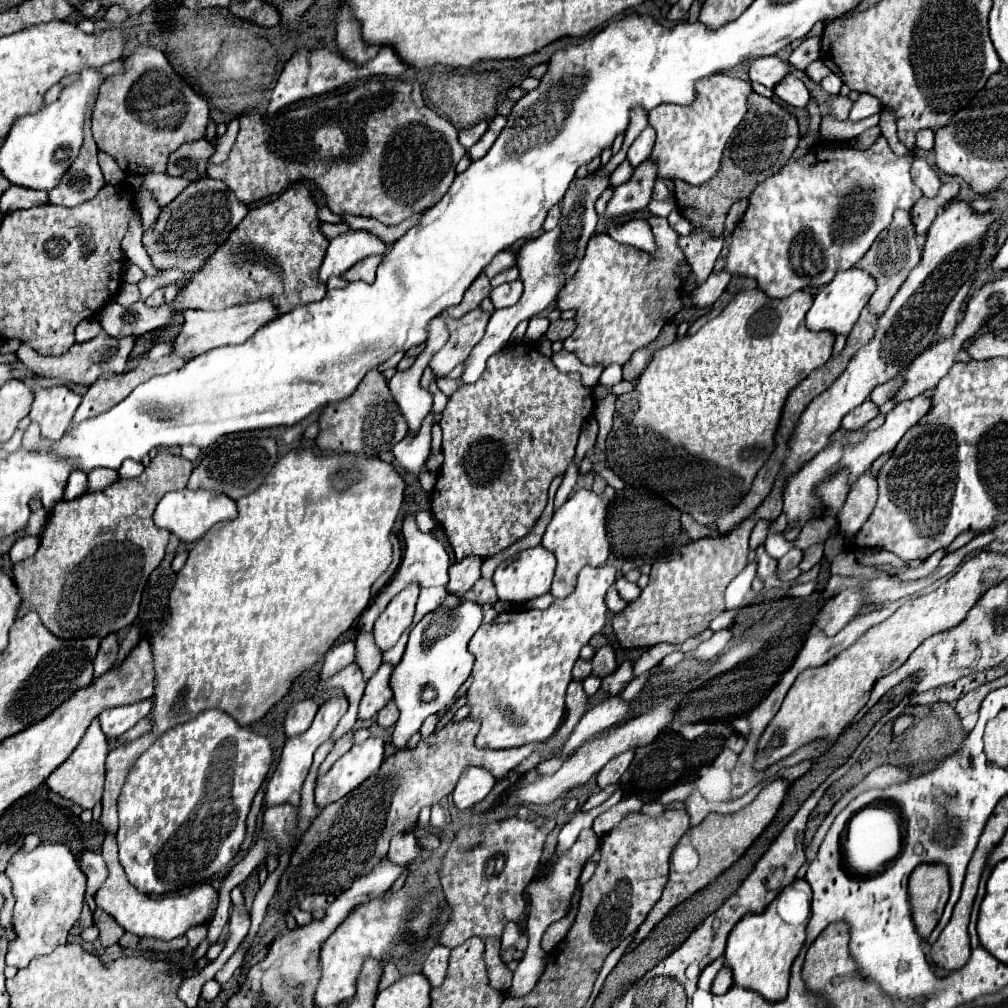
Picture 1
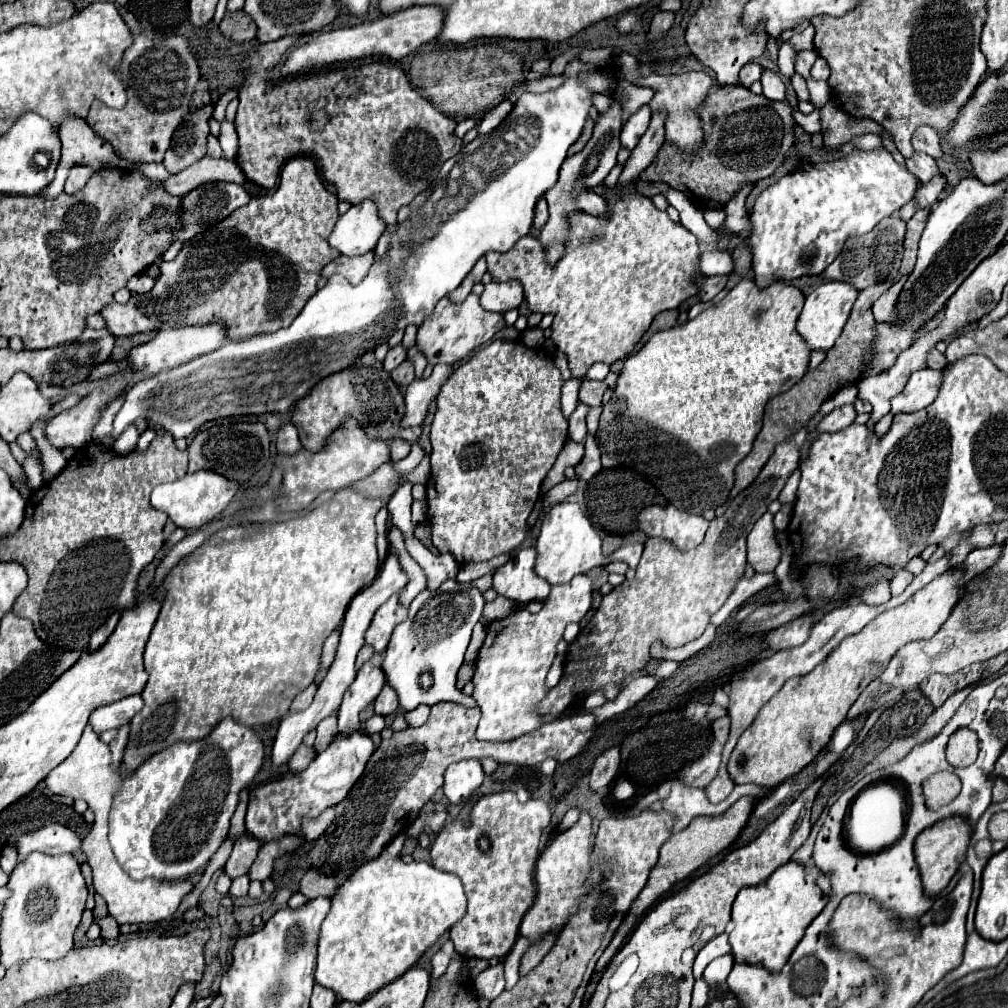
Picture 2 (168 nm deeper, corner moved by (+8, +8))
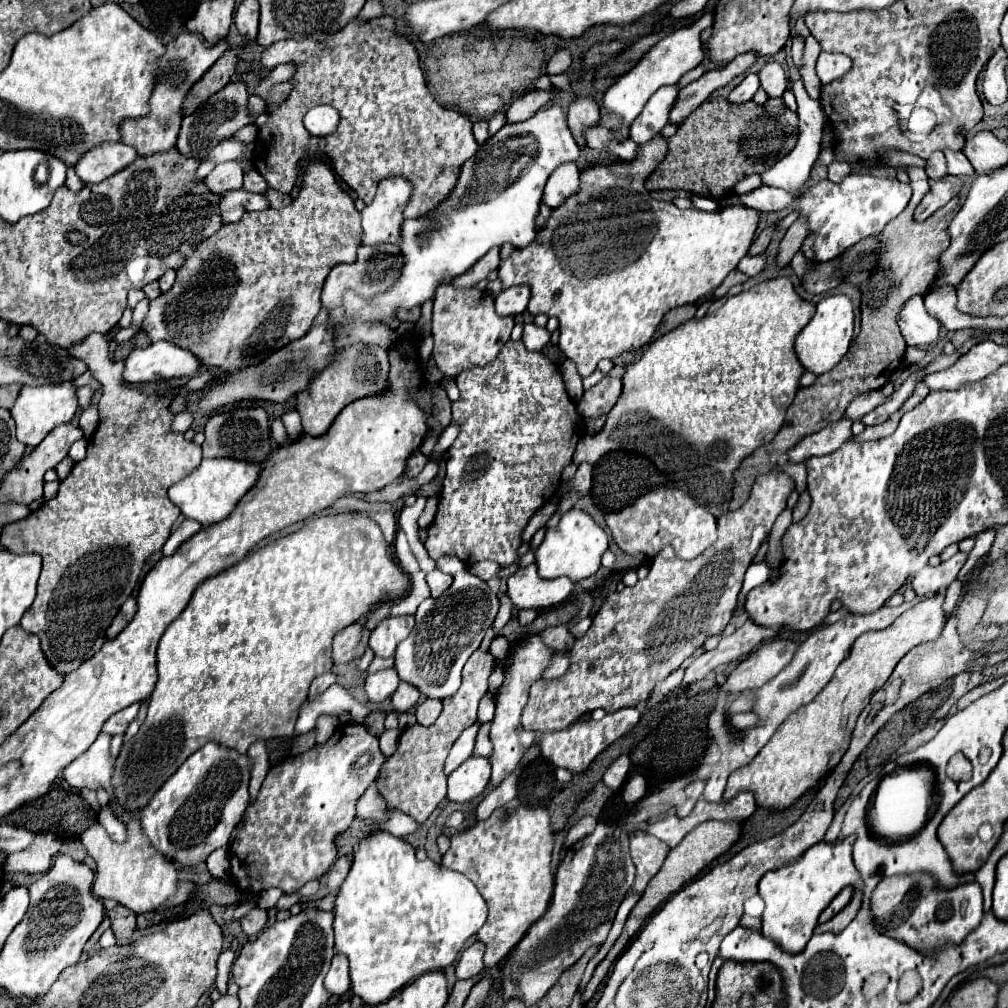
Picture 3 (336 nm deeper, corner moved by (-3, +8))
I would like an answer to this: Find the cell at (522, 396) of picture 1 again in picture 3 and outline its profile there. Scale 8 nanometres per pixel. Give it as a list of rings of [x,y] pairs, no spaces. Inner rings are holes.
[[[508,341],[500,355],[488,363],[486,367],[474,367],[470,371],[464,371],[462,375],[456,377],[456,385],[460,389],[460,401],[452,403],[452,419],[458,421],[460,425],[460,435],[456,437],[456,441],[452,443],[452,447],[446,451],[446,477],[444,477],[444,487],[442,487],[442,493],[440,493],[440,503],[438,503],[438,513],[432,521],[432,525],[428,527],[428,539],[424,541],[424,547],[428,551],[428,557],[430,559],[440,559],[440,557],[446,557],[446,555],[454,555],[458,557],[464,565],[474,565],[482,559],[490,559],[490,561],[496,561],[500,567],[508,567],[512,565],[516,559],[518,559],[518,547],[520,547],[520,537],[522,537],[522,531],[528,523],[528,519],[554,495],[554,491],[560,487],[560,475],[562,475],[562,469],[572,461],[572,455],[574,455],[574,449],[576,449],[576,443],[582,435],[582,417],[580,413],[576,411],[576,405],[574,401],[568,397],[566,389],[564,389],[564,381],[562,381],[562,373],[560,369],[548,359],[544,357],[542,353],[532,353],[524,347],[522,341]]]

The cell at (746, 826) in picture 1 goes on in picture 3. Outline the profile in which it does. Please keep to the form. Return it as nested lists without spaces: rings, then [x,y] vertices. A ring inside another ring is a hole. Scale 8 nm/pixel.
[[[718,821],[702,823],[702,825],[698,825],[694,831],[690,831],[690,833],[682,839],[682,843],[678,843],[678,845],[668,853],[668,857],[666,857],[662,869],[660,869],[658,875],[648,883],[646,891],[644,891],[642,897],[640,897],[640,901],[634,905],[634,911],[630,911],[630,917],[628,917],[628,921],[626,921],[626,927],[624,927],[622,935],[616,939],[614,947],[608,951],[608,955],[606,955],[606,957],[602,959],[602,963],[596,967],[596,971],[594,971],[594,975],[592,975],[592,979],[590,979],[590,983],[588,983],[586,989],[582,991],[582,1003],[586,1003],[586,1001],[594,995],[596,987],[600,985],[600,981],[604,979],[604,975],[608,973],[610,965],[612,965],[614,959],[620,955],[620,951],[628,945],[628,941],[636,935],[636,931],[642,927],[644,919],[650,917],[650,915],[654,913],[654,909],[656,909],[662,901],[666,901],[672,893],[676,893],[676,891],[682,889],[688,881],[692,881],[706,865],[710,865],[716,857],[720,857],[724,851],[728,851],[728,849],[732,847],[732,843],[738,839],[738,835],[740,835],[740,823],[718,823]]]

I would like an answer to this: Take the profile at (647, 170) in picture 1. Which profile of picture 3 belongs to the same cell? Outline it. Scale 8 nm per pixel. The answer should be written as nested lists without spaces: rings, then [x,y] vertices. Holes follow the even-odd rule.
[[[750,51],[746,55],[738,55],[738,59],[730,61],[726,67],[720,67],[720,69],[714,69],[714,71],[706,71],[700,79],[696,79],[690,85],[686,85],[684,89],[680,89],[680,95],[678,95],[676,103],[674,103],[672,113],[670,113],[670,123],[684,121],[716,89],[722,89],[732,79],[736,79],[742,73],[746,73],[756,61],[758,61],[758,55],[754,51]]]

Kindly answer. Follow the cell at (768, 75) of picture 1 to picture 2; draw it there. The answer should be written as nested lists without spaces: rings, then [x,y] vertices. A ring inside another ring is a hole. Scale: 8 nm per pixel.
[[[747,63],[745,67],[743,67],[743,71],[739,73],[739,77],[741,77],[741,85],[751,85],[753,81],[757,81],[757,79],[761,79],[761,73],[763,73],[763,67],[759,65],[759,63]]]

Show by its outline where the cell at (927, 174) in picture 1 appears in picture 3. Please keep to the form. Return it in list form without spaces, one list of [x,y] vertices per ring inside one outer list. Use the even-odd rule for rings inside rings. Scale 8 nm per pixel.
[[[934,151],[930,155],[930,159],[926,161],[926,173],[930,179],[942,179],[948,175],[948,169],[946,169],[946,159],[944,159],[944,153],[942,151]]]

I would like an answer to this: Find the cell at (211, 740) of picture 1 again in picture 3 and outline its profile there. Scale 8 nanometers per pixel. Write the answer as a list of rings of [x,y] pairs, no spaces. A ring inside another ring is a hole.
[[[206,743],[202,749],[198,749],[194,755],[190,755],[174,777],[170,777],[158,793],[152,797],[150,805],[142,809],[142,831],[152,841],[152,845],[168,859],[178,861],[182,865],[198,865],[204,863],[206,857],[218,849],[228,845],[230,835],[238,821],[242,819],[242,813],[248,807],[250,795],[248,795],[248,783],[250,783],[250,759],[246,755],[240,755],[236,751],[230,751],[216,743]]]

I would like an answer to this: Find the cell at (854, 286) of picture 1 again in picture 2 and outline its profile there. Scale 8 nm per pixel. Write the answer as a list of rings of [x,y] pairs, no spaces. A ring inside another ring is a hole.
[[[825,281],[821,283],[807,299],[805,299],[805,307],[797,319],[797,331],[801,333],[801,337],[809,343],[809,347],[813,351],[817,349],[831,349],[837,341],[837,337],[843,331],[843,325],[849,319],[849,313],[853,309],[853,303],[859,295],[859,289],[851,283],[845,281]]]

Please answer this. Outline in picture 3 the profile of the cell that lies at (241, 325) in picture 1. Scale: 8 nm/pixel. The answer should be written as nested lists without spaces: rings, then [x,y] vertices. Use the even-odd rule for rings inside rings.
[[[156,341],[146,349],[134,349],[126,357],[122,379],[134,385],[158,379],[192,377],[198,369],[202,369],[202,365],[198,365],[198,359],[190,351],[168,341]]]

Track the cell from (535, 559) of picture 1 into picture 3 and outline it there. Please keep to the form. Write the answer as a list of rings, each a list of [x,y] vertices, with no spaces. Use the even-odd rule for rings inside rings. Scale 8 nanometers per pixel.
[[[530,565],[526,569],[518,569],[514,575],[508,577],[508,597],[510,597],[510,601],[516,609],[536,609],[536,611],[540,611],[540,609],[560,605],[572,595],[572,589],[574,589],[574,583],[568,577],[558,577],[558,579],[550,579],[550,581],[538,577],[536,565]]]

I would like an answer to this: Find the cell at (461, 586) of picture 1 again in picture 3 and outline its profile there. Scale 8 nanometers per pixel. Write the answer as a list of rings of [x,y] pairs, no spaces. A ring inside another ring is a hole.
[[[432,571],[432,573],[428,573],[426,575],[426,581],[428,581],[428,585],[430,585],[430,591],[432,591],[432,597],[436,599],[436,597],[440,597],[450,585],[452,585],[452,575],[448,575],[448,573],[442,573],[442,571]]]

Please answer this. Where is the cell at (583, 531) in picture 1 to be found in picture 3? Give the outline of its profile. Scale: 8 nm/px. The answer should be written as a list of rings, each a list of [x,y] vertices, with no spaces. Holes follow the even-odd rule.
[[[570,509],[562,515],[560,523],[554,529],[546,531],[542,545],[536,549],[538,575],[542,579],[556,579],[566,575],[572,581],[582,581],[600,569],[600,557],[606,549],[608,535],[596,525],[596,521],[580,509]]]

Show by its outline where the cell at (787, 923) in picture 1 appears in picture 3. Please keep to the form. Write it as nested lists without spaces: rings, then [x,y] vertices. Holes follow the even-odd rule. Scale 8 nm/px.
[[[854,835],[838,839],[834,843],[822,841],[810,847],[810,851],[806,851],[798,861],[788,863],[782,869],[768,871],[762,877],[758,885],[758,893],[766,903],[762,915],[762,933],[774,939],[782,949],[786,949],[786,953],[798,953],[802,947],[806,947],[806,943],[814,935],[820,913],[844,887],[862,887],[862,877],[852,861],[854,841]]]

